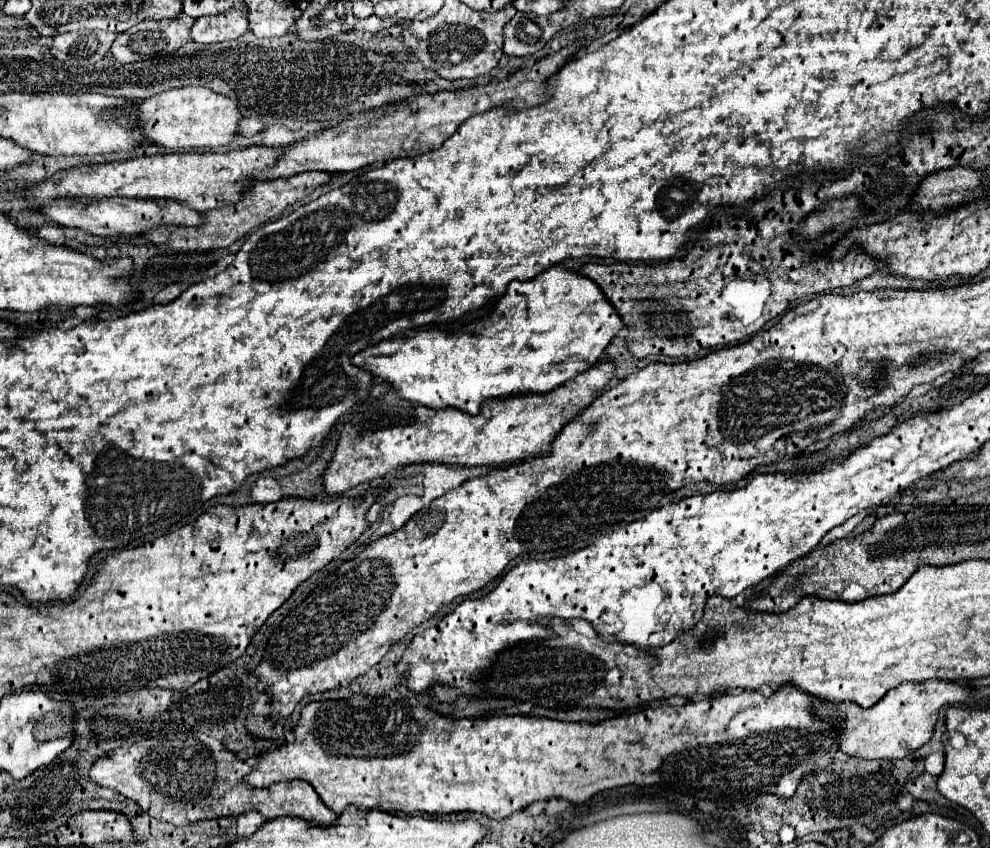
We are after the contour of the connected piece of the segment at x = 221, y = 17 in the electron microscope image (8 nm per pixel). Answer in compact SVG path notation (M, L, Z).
M238 3L226 13L198 17L192 27L192 39L196 43L220 43L242 37L246 29L248 29L246 9Z

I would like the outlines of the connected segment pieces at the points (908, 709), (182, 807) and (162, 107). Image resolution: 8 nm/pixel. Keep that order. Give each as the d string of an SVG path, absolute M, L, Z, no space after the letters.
M930 679L926 683L902 683L900 687L888 691L888 701L882 699L870 709L862 709L856 703L816 703L816 719L836 719L840 715L838 727L838 751L860 757L860 759L902 759L910 751L920 749L934 731L938 711L950 703L964 703L972 699L972 691L958 683Z
M208 735L146 739L98 757L90 769L90 779L96 785L110 787L136 801L148 815L180 827L206 819L242 815L250 809L258 811L266 821L286 815L302 817L316 825L336 821L336 813L322 803L310 783L280 781L268 789L250 789L242 783L244 775L248 775L248 763L240 761L218 739Z
M178 87L146 99L140 105L140 131L144 137L166 149L204 149L224 147L238 135L242 113L236 101L208 89L208 87Z

